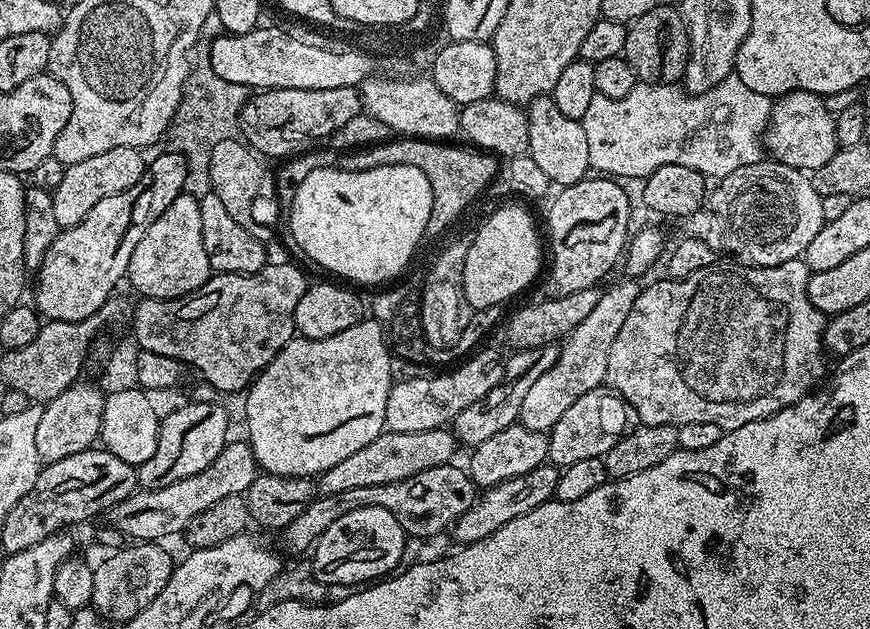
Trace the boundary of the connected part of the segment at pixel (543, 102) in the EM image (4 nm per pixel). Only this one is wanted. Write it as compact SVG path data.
M551 95L534 98L526 106L528 118L528 150L538 168L542 170L548 181L556 186L577 184L589 175L590 157L586 144L586 133L581 121L566 118L562 110L552 101Z

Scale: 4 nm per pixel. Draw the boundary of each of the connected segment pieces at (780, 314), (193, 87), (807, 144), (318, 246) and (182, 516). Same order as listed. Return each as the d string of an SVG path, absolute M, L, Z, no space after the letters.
M803 259L782 262L773 268L745 266L740 262L732 262L729 268L713 266L703 268L681 280L663 278L657 284L645 287L640 297L634 302L634 310L626 314L626 322L622 322L622 330L618 330L618 338L614 338L614 346L610 346L610 362L606 362L607 387L617 392L638 414L640 424L658 426L659 424L682 425L686 422L714 422L722 430L746 426L746 422L758 422L770 414L778 414L786 406L798 403L803 396L809 395L817 387L816 380L823 381L824 372L824 330L826 317L810 302L808 297L808 267Z
M201 67L201 72L193 71L184 86L178 110L172 119L172 125L166 133L167 147L173 152L181 152L188 163L188 173L184 183L184 192L197 198L211 192L210 154L218 142L233 139L238 132L240 108L249 99L249 89L234 82L226 82L214 74L210 67Z
M788 92L773 103L762 141L771 159L811 174L834 158L838 147L834 134L836 118L824 105L824 99L813 92Z
M374 166L373 169L357 172L341 168L319 168L310 170L310 174L302 178L289 208L292 209L286 212L288 232L293 242L318 267L333 272L336 275L333 277L353 285L384 286L401 275L399 272L411 262L420 239L425 239L432 209L432 191L426 174L414 166Z
M243 439L235 440L225 444L218 458L214 458L206 470L198 470L198 474L190 474L190 478L170 482L170 486L133 492L108 509L107 523L132 542L164 542L167 536L179 537L190 518L202 514L202 510L214 506L214 502L231 496L243 496L250 482L254 482L258 475L258 465L252 447Z

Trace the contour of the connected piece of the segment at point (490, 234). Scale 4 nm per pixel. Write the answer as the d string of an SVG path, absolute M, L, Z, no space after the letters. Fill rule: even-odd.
M512 204L509 208L500 208L497 212L492 212L488 217L484 220L484 225L481 226L480 229L477 230L476 236L473 235L471 237L472 245L470 246L470 250L466 254L466 264L464 265L464 269L462 270L462 282L464 283L464 293L466 294L466 302L471 306L471 308L489 308L490 306L504 306L507 305L507 300L512 300L515 298L519 292L524 292L528 287L531 286L532 283L536 280L536 275L540 272L540 240L542 244L542 236L536 233L536 224L532 221L532 216L527 212L524 208L519 208L518 205Z

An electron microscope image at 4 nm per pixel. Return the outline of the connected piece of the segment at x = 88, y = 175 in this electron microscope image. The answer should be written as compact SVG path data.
M118 146L118 150L106 150L106 154L94 154L94 158L86 158L86 162L74 162L63 169L56 189L51 189L55 221L61 230L78 226L102 198L110 198L114 194L128 192L138 178L142 178L146 167L145 157L141 149Z

